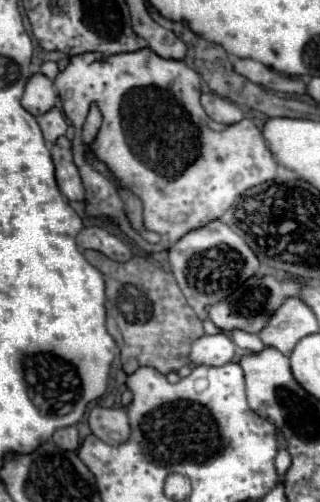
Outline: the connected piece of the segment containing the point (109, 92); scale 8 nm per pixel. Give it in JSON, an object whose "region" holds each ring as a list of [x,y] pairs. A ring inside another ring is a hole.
{"region":[[[143,48],[129,54],[115,54],[105,60],[95,60],[89,66],[87,66],[87,54],[73,56],[69,66],[63,72],[59,72],[53,82],[61,98],[61,110],[75,128],[73,158],[83,178],[87,214],[99,220],[103,218],[117,220],[119,228],[145,252],[149,252],[149,244],[131,226],[123,210],[123,202],[117,198],[113,184],[101,174],[97,174],[83,158],[81,126],[89,114],[91,104],[97,104],[103,116],[103,124],[99,128],[97,140],[91,146],[91,150],[99,160],[103,160],[113,170],[113,174],[119,178],[121,184],[131,188],[143,200],[143,226],[145,230],[157,232],[161,236],[161,242],[165,242],[165,238],[173,238],[173,234],[183,236],[193,228],[199,228],[215,218],[221,218],[245,190],[263,184],[267,180],[273,180],[277,176],[277,162],[269,152],[265,140],[261,138],[261,130],[253,124],[253,120],[243,118],[239,124],[223,126],[213,122],[205,114],[199,102],[201,96],[199,80],[201,80],[199,74],[189,66],[185,66],[183,60],[167,60],[157,56],[153,50]]]}

